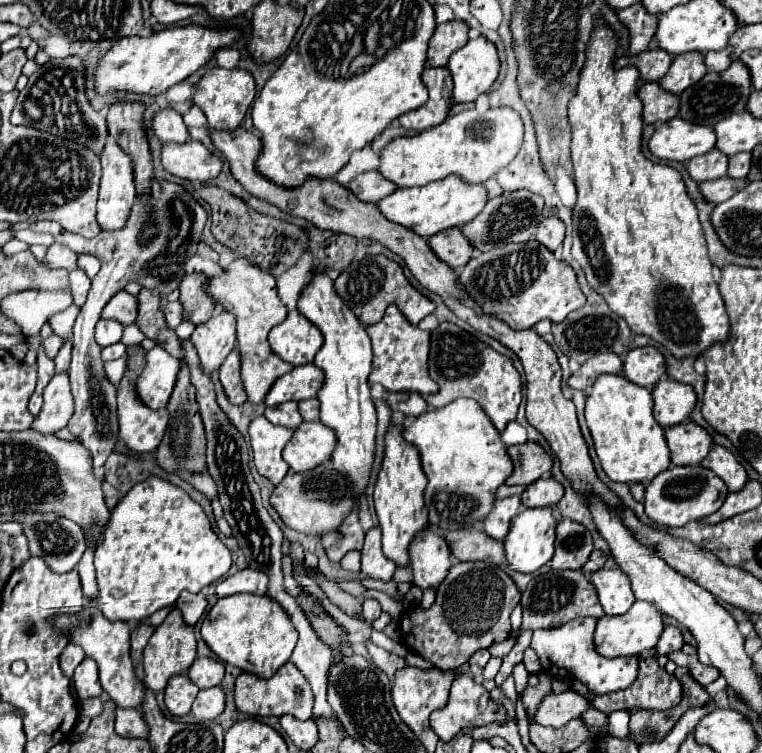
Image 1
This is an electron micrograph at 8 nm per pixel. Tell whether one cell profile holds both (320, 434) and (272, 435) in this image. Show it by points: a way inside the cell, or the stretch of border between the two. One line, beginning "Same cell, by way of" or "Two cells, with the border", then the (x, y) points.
Two cells, with the border (291, 471), (289, 464), (283, 459), (282, 452), (285, 448), (285, 445), (287, 445), (287, 443), (291, 440), (291, 437), (293, 437), (294, 430)

